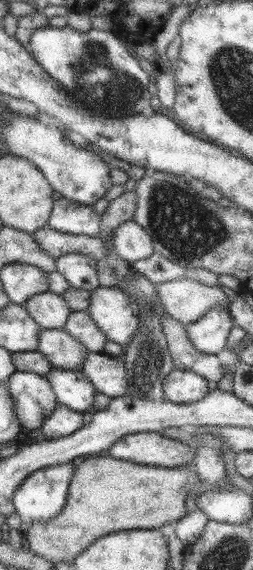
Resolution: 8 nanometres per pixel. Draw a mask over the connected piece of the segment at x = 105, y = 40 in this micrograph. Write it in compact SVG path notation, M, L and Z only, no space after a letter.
M46 25L30 34L26 50L71 99L96 115L134 115L149 106L152 81L110 28L78 31L67 25L62 28Z

